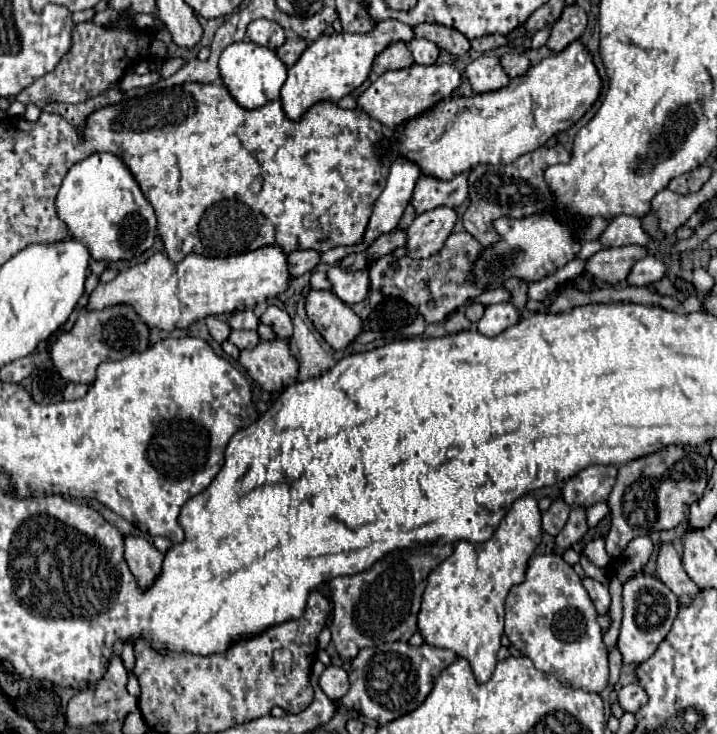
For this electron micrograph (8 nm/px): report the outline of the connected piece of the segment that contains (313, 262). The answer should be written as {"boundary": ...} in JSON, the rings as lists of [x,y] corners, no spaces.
{"boundary":[[[302,249],[302,251],[292,251],[288,255],[288,263],[290,263],[290,275],[292,277],[300,277],[302,273],[312,271],[318,263],[320,263],[322,253],[316,249]]]}

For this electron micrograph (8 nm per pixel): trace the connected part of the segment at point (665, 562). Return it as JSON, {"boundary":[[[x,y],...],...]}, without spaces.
{"boundary":[[[662,543],[656,561],[656,573],[666,583],[666,587],[678,597],[680,603],[690,603],[696,595],[698,585],[686,575],[678,549],[672,543]]]}

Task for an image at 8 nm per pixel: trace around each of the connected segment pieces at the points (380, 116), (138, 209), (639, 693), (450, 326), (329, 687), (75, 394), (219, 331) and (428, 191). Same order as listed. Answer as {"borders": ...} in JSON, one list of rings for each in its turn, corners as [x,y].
{"borders":[[[[410,65],[398,71],[382,73],[362,95],[356,97],[356,109],[370,115],[388,129],[398,127],[404,119],[416,117],[428,107],[436,105],[440,99],[450,97],[450,93],[460,85],[460,73],[454,65]]],[[[96,153],[76,163],[68,171],[60,187],[60,193],[56,197],[56,211],[58,211],[58,217],[66,223],[68,231],[72,233],[72,239],[80,241],[88,249],[90,257],[96,261],[106,261],[106,263],[130,261],[134,257],[140,257],[144,251],[148,251],[156,237],[156,215],[152,205],[142,195],[132,173],[112,153]]],[[[632,683],[632,685],[626,685],[618,691],[618,701],[624,711],[636,713],[648,701],[648,695],[638,683]]],[[[460,309],[458,313],[454,313],[454,315],[444,323],[444,327],[446,327],[448,333],[458,333],[458,331],[470,329],[470,323],[468,323],[468,319],[464,317],[464,311]]],[[[326,667],[318,679],[320,689],[330,697],[330,699],[340,699],[346,695],[350,681],[348,681],[348,673],[342,667]]],[[[70,383],[66,389],[64,389],[64,399],[80,399],[86,395],[90,385],[86,383]]],[[[208,317],[206,323],[208,323],[208,329],[210,329],[210,335],[212,335],[218,343],[228,341],[228,335],[230,335],[232,329],[230,329],[230,325],[228,325],[226,321],[222,321],[222,319],[218,319],[218,317]]],[[[460,173],[450,181],[440,181],[428,175],[420,175],[414,193],[412,193],[412,207],[416,215],[432,211],[436,207],[458,207],[468,197],[468,173]]]]}

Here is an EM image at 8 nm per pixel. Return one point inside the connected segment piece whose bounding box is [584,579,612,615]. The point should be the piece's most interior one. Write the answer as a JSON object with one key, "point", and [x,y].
{"point":[599,594]}

